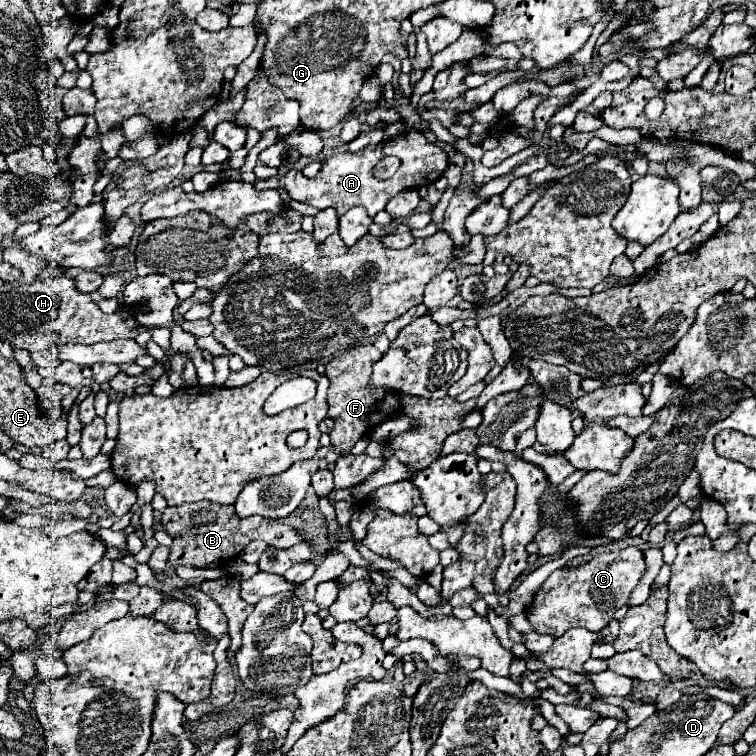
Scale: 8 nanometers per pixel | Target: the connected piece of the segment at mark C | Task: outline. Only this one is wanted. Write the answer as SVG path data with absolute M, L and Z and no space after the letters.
M625 548L621 552L599 554L589 564L577 570L557 568L535 594L533 604L527 610L529 622L537 634L549 634L555 638L579 626L591 632L599 632L609 624L613 614L627 604L627 598L631 590L639 584L643 572L645 560L639 548Z

